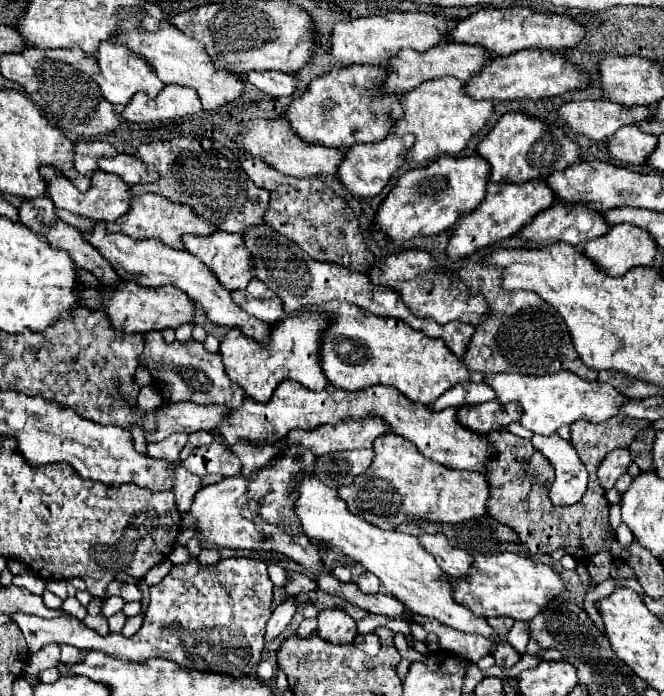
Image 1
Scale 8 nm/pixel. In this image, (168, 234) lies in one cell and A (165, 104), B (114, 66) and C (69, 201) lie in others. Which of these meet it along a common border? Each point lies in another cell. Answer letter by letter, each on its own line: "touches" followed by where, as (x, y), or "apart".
A: apart
B: apart
C: touches (122, 214)

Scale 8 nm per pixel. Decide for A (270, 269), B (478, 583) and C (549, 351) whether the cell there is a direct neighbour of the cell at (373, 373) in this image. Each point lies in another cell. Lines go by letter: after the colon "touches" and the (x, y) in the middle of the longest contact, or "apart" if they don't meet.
A: touches (385, 316)
B: apart
C: touches (464, 364)

